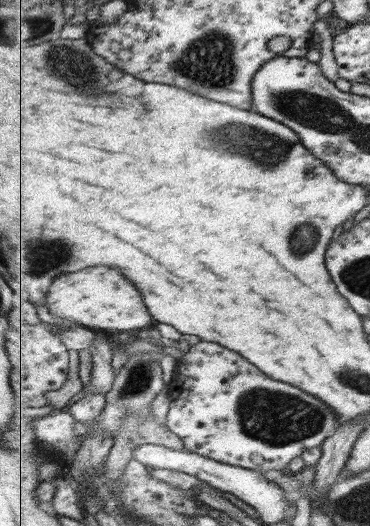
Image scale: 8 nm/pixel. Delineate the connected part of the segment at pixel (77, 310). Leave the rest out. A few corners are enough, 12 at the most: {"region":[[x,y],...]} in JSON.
{"region":[[110,267],[68,273],[45,314],[111,335],[154,319]]}

